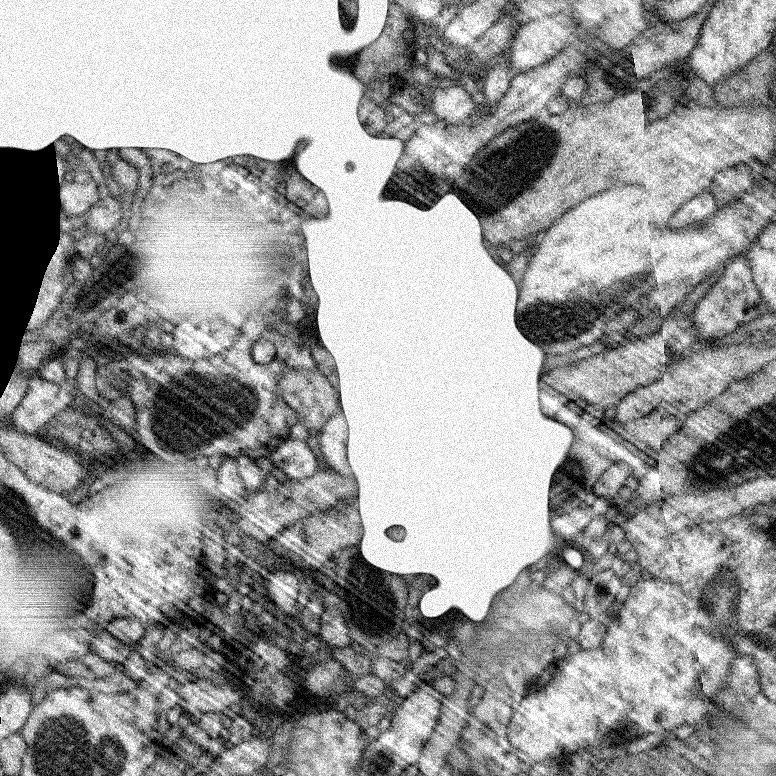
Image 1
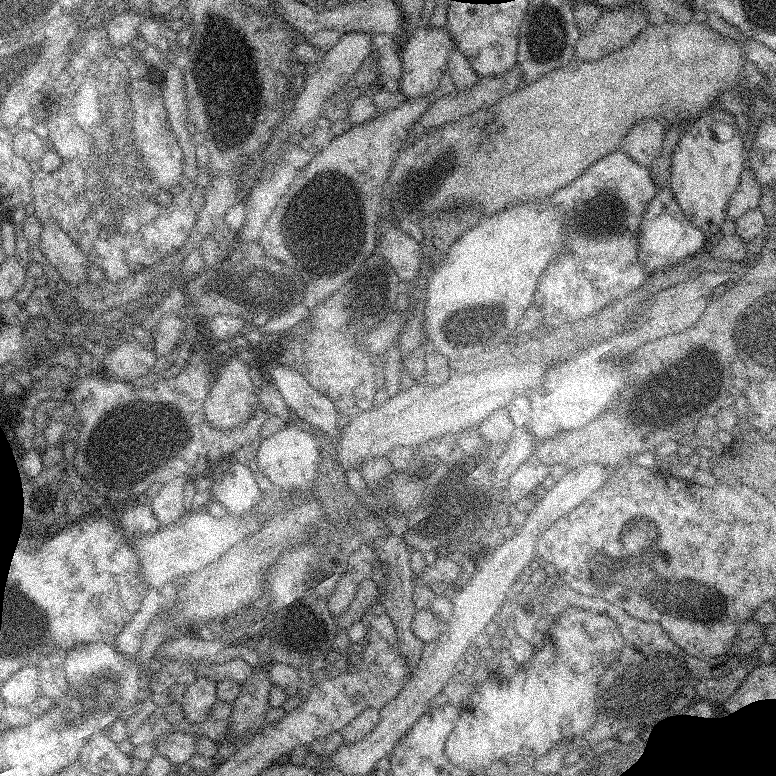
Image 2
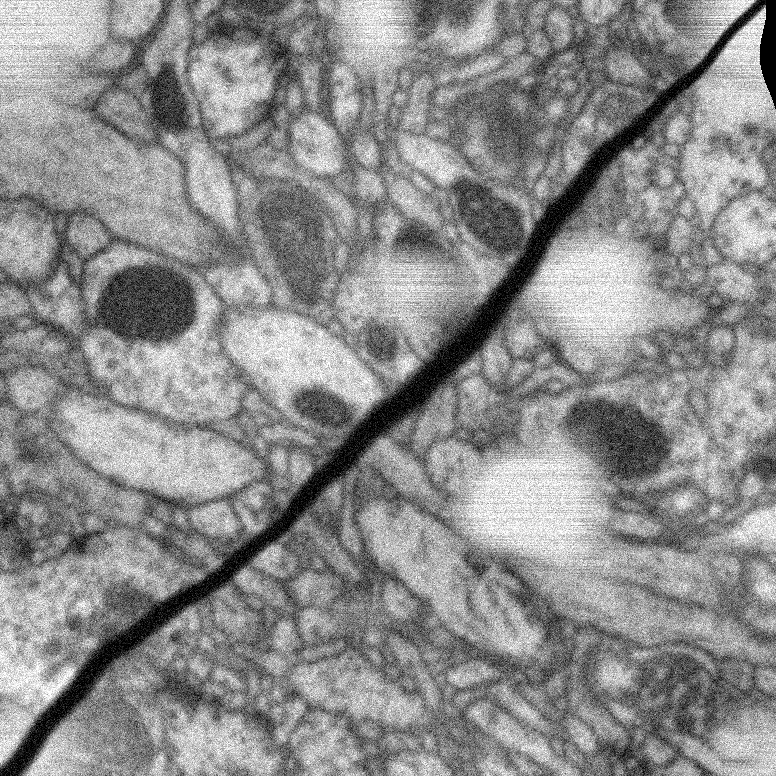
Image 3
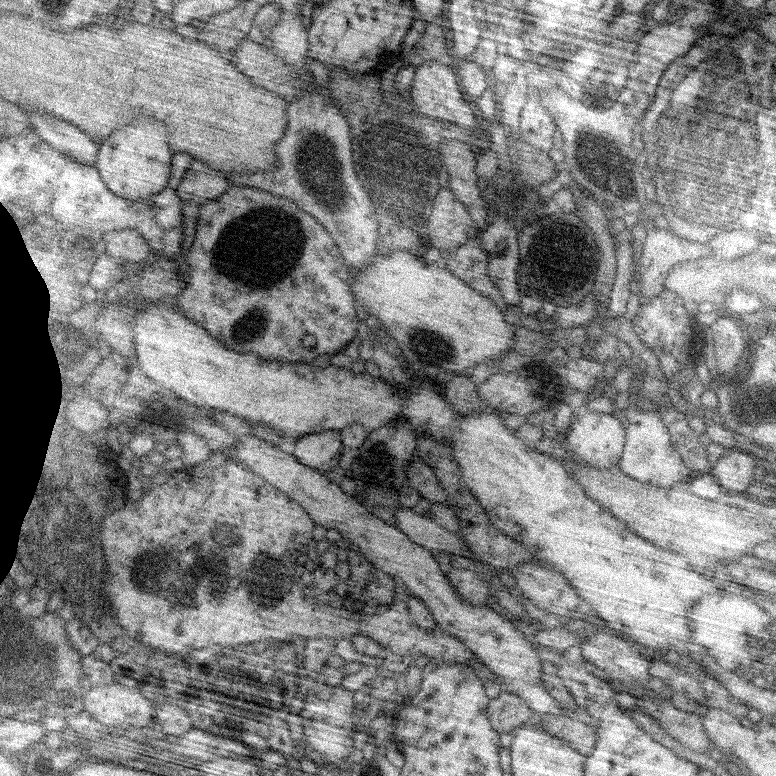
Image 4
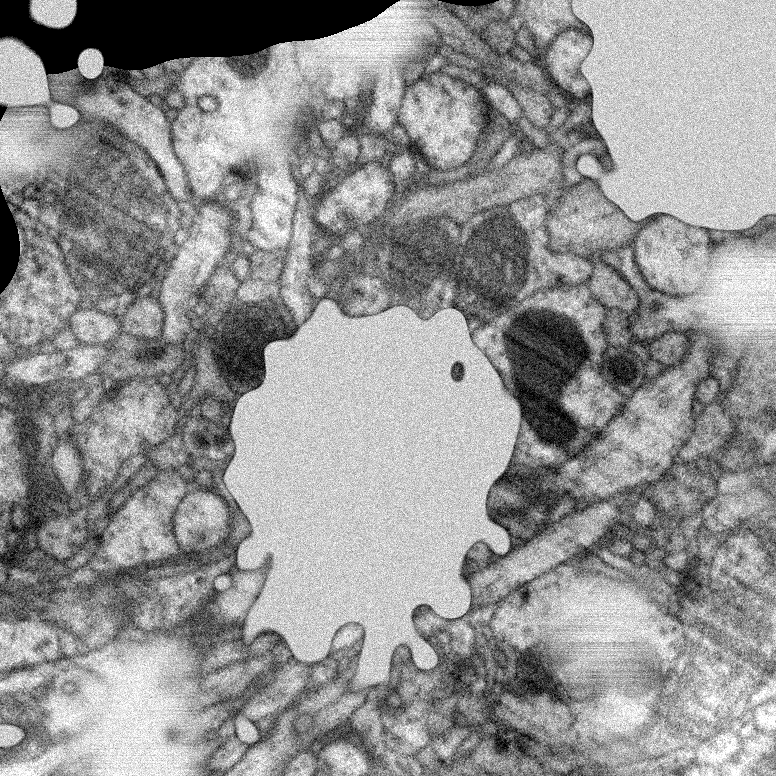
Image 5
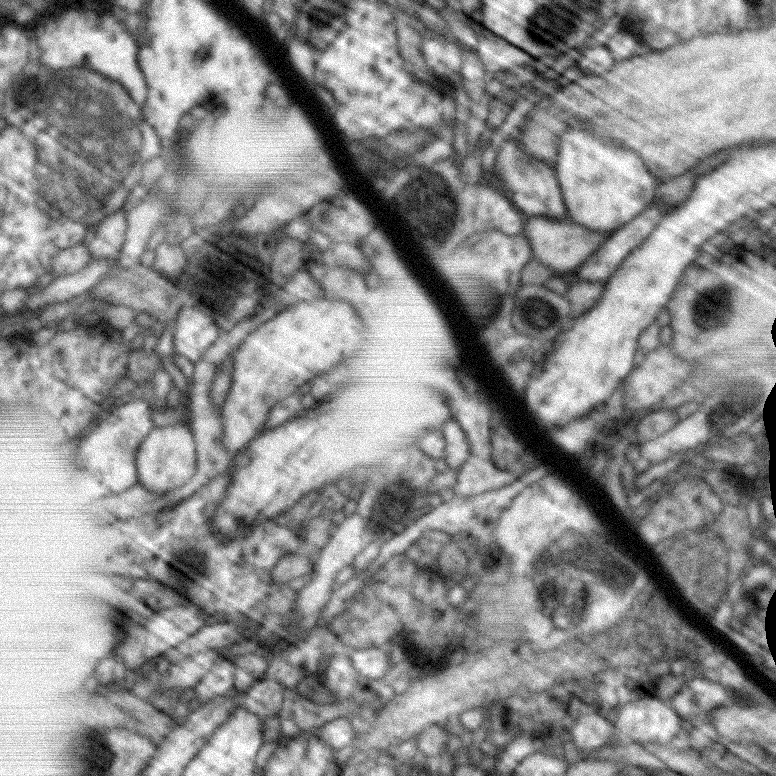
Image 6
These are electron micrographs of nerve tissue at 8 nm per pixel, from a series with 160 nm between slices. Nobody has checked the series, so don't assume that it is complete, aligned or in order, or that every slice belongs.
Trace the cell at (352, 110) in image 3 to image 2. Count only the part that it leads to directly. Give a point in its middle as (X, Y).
(389, 65)

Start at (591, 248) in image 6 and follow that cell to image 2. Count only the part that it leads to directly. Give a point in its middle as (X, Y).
(644, 142)

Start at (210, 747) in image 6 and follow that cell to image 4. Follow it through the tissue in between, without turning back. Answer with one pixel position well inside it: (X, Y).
(548, 774)

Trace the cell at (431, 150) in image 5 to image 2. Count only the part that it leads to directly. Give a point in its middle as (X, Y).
(485, 9)

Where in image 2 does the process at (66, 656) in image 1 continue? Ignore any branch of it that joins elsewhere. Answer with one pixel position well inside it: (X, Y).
(23, 688)

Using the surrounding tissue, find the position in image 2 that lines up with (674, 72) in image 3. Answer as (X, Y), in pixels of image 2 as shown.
(45, 57)

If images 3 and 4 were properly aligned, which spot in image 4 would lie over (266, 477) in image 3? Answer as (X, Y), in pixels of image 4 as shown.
(367, 409)

